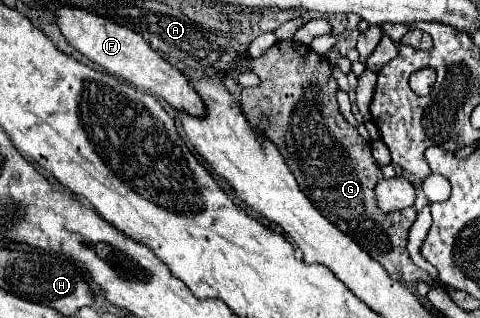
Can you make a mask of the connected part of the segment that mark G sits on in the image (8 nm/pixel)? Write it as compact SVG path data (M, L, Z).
M277 40L261 58L251 62L251 70L261 78L261 84L257 88L243 88L239 104L249 124L255 126L257 120L257 126L263 128L267 138L279 148L279 152L287 160L289 170L293 172L293 176L301 186L301 192L311 200L311 204L341 232L351 236L363 250L367 250L371 258L375 258L389 272L391 278L405 284L415 284L417 280L431 284L429 274L417 268L407 252L407 234L417 218L415 210L405 208L399 212L383 214L375 206L373 188L383 178L383 174L371 156L371 144L363 140L357 128L353 128L339 112L337 104L339 84L333 76L329 62L305 44L299 44L295 40Z

